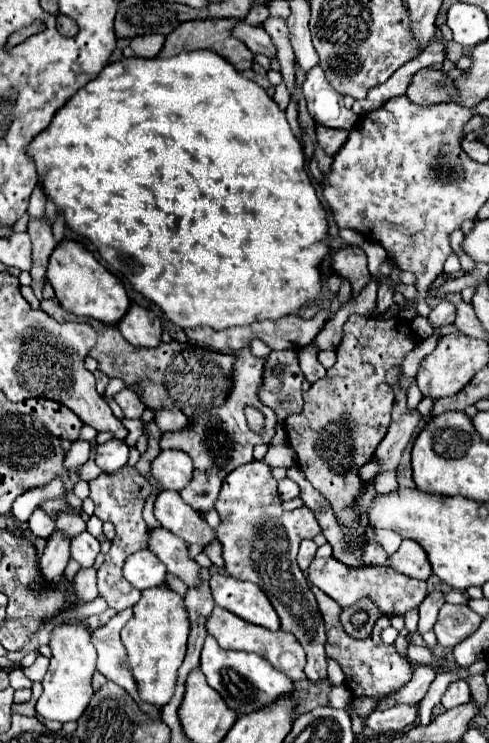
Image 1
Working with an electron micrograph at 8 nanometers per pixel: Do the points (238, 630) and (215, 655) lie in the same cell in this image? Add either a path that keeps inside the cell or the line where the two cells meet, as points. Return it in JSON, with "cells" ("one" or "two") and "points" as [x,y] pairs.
{"cells":"two","points":[[208,635],[212,635],[218,642],[218,645],[224,649],[260,655],[274,669],[280,670],[280,673],[284,673],[294,683]]}

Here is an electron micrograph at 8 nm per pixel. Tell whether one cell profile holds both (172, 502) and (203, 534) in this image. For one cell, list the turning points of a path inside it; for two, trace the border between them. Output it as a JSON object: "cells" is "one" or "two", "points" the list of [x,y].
{"cells":"one","points":[[190,517]]}

